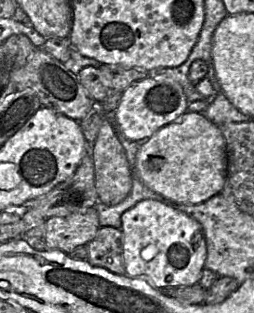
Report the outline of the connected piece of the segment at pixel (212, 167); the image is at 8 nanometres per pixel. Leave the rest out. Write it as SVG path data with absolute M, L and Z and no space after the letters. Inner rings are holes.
M186 111L140 142L135 170L150 190L179 204L200 204L219 194L227 177L227 154L220 127L202 113Z

